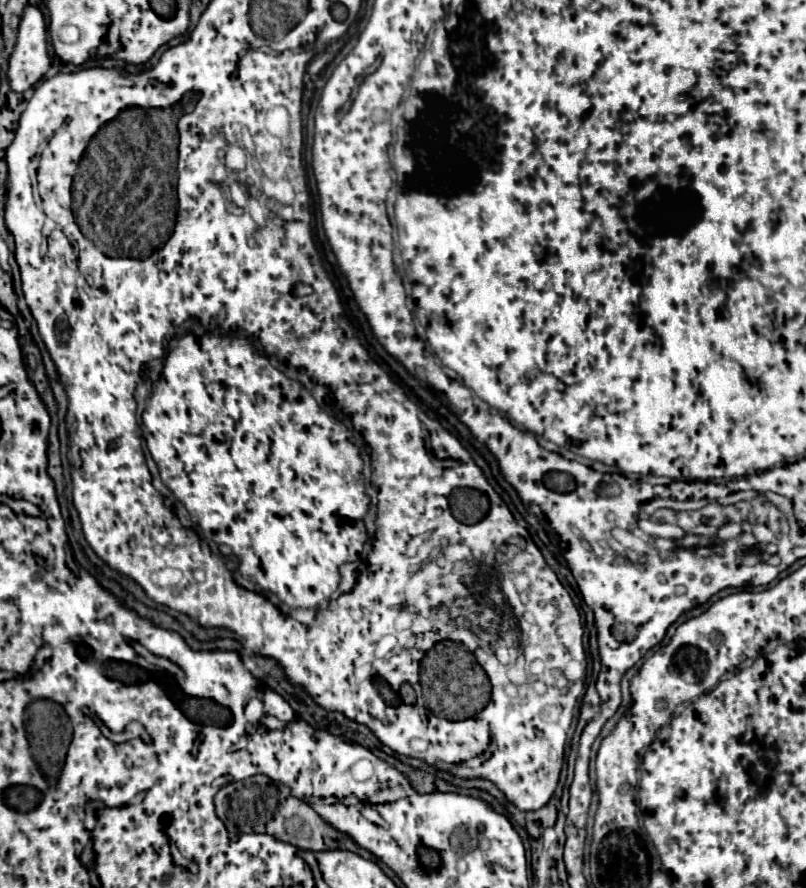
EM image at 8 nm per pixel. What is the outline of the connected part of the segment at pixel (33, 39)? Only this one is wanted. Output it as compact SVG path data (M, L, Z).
M27 6L19 24L19 38L9 58L7 78L13 92L22 93L35 86L49 70L47 30L39 8Z

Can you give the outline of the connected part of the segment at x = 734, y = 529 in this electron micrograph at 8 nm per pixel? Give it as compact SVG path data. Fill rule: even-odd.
M726 523L717 532L717 537L720 541L726 541L738 537L742 533L742 524L737 526L737 523Z

